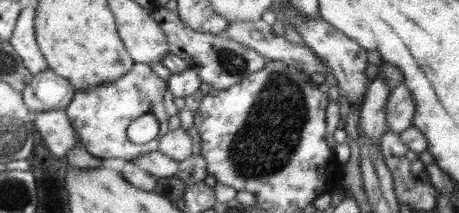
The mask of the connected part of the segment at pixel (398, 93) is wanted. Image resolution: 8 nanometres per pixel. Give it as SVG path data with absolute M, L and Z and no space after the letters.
M403 83L390 91L386 102L386 123L393 133L400 134L414 123L414 97Z

